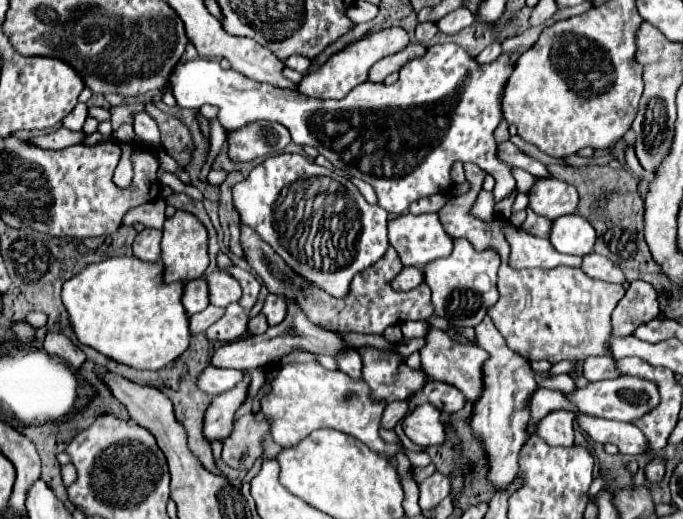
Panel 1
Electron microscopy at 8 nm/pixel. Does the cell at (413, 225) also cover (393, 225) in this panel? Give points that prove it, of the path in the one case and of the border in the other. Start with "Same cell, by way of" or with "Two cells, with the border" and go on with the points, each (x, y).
Same cell, by way of (403, 229)

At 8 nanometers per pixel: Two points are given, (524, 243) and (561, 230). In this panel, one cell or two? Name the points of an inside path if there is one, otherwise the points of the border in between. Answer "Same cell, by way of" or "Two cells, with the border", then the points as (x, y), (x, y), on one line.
Two cells, with the border (549, 239), (551, 247), (554, 247), (554, 250), (557, 250), (562, 254), (583, 257)

